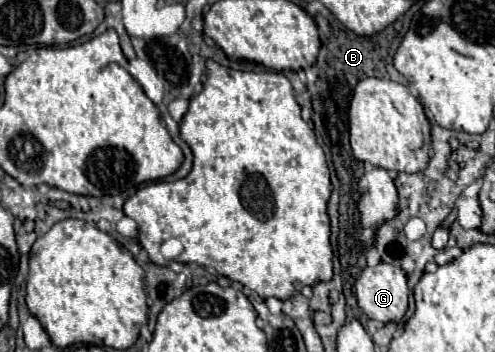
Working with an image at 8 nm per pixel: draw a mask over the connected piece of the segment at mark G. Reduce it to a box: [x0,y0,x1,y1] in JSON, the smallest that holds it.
[356,263,408,323]

